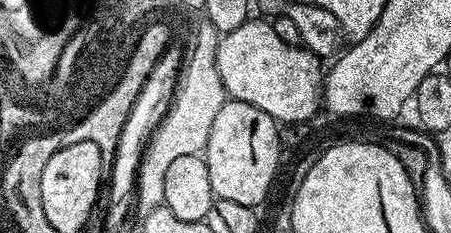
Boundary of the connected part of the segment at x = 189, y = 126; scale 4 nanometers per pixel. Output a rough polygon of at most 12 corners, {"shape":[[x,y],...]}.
{"shape":[[204,20],[172,103],[146,142],[137,197],[163,205],[165,171],[206,150],[229,99],[221,35]]}

